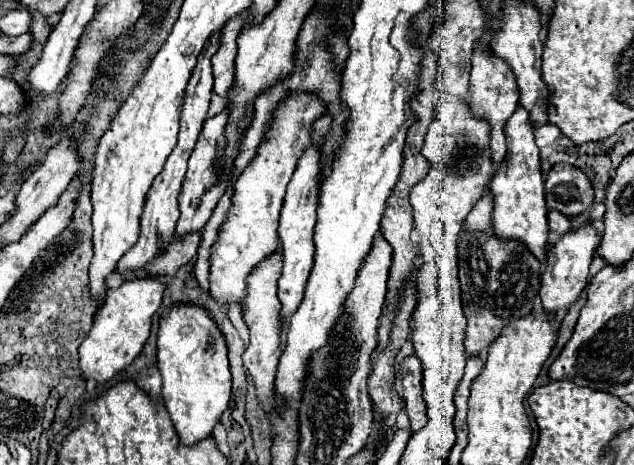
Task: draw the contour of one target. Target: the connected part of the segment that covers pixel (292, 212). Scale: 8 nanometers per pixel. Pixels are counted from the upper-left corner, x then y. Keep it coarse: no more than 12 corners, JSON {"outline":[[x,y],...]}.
{"outline":[[329,116],[287,186],[279,242],[281,324],[297,312],[313,266],[319,146]]}

